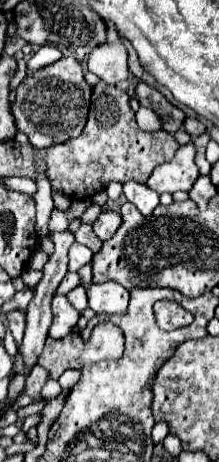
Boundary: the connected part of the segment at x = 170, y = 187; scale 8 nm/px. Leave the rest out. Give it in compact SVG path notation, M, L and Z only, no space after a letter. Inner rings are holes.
M192 142L186 146L180 146L170 162L154 168L154 172L146 180L146 186L158 194L164 194L164 192L174 194L178 190L188 192L200 174L194 164L194 152L196 150Z

